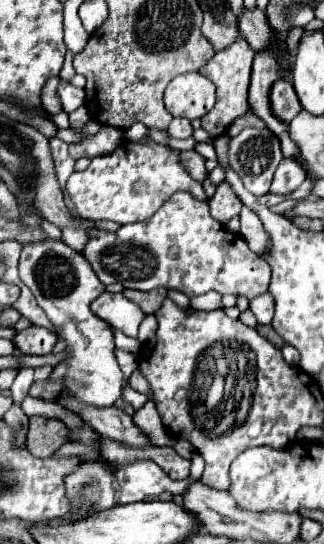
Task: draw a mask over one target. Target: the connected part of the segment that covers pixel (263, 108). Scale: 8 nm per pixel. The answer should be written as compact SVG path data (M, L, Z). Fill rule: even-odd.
M256 55L254 65L252 65L252 79L250 79L250 107L268 125L268 129L278 135L284 157L292 157L292 155L300 157L298 147L288 135L288 125L278 121L270 113L268 91L270 91L270 85L282 77L278 75L278 71L282 71L282 65L274 63L274 55Z

